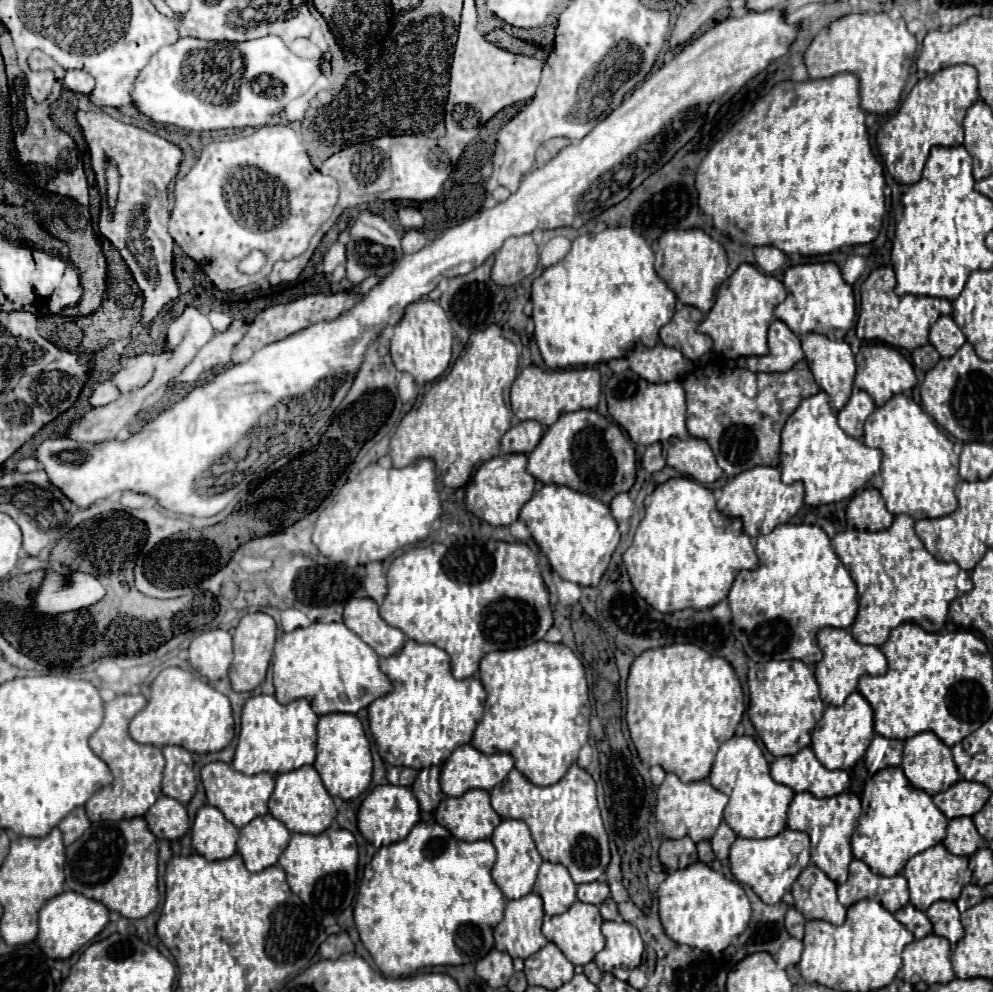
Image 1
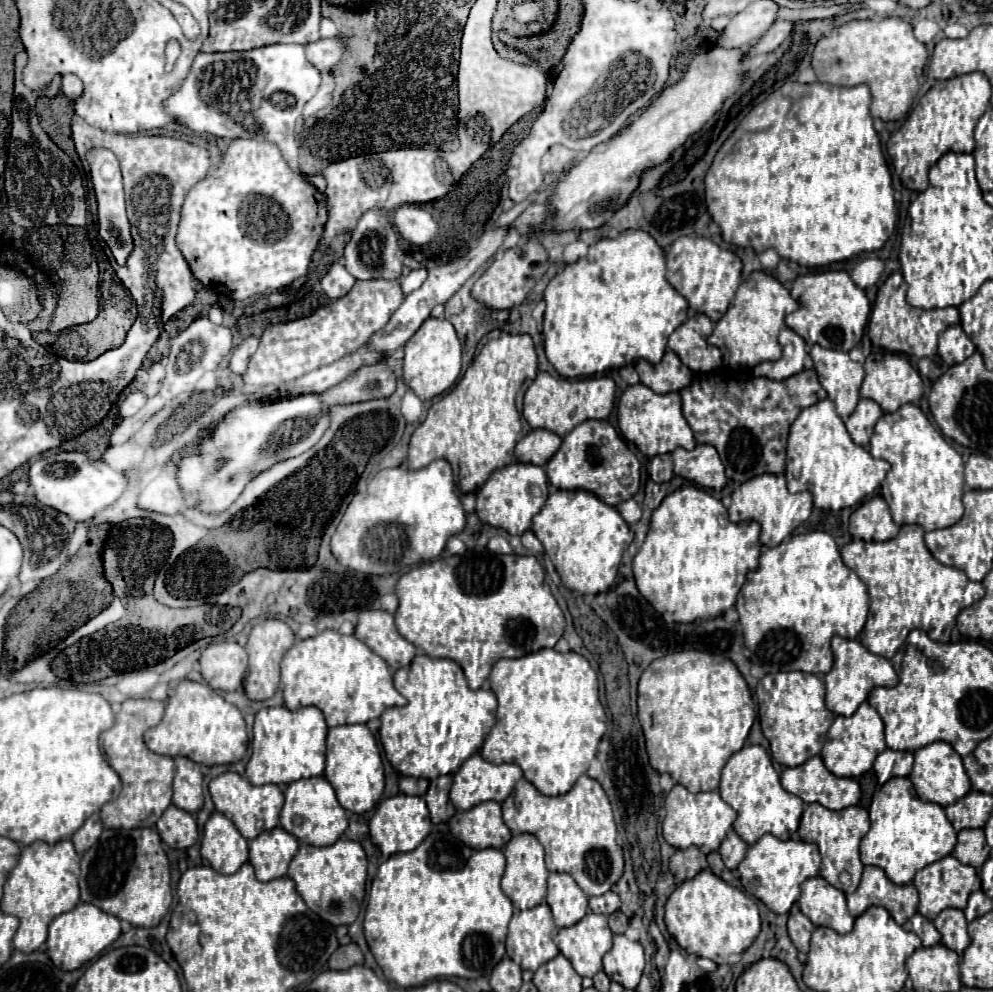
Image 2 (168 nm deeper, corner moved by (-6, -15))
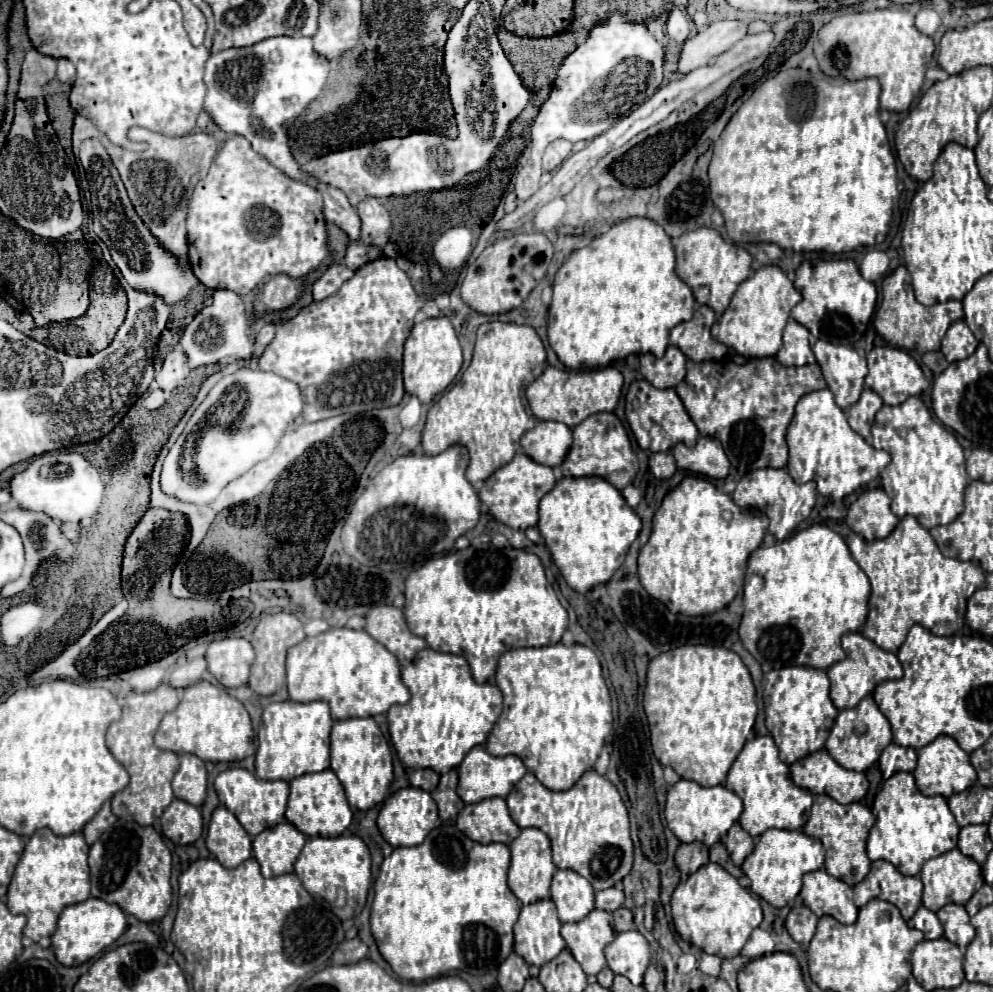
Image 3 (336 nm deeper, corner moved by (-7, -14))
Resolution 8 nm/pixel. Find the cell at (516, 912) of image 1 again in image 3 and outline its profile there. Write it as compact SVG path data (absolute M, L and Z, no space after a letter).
M552 900L522 906L514 926L514 952L528 964L544 966L566 948L560 936L560 920Z

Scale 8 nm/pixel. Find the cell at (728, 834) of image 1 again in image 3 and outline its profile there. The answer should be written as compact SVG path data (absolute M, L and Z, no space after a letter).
M734 824L734 826L728 830L726 838L724 838L724 846L726 846L728 854L730 854L730 860L732 860L736 866L740 866L740 864L744 862L744 858L752 852L754 842L752 842L750 834L742 830L740 824Z

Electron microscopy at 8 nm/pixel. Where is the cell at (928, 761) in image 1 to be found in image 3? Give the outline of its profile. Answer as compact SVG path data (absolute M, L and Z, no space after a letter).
M938 736L934 742L918 750L918 766L914 770L914 778L916 778L916 786L924 796L950 798L952 794L964 792L966 788L976 784L976 770L972 768L968 754L958 746L954 738Z

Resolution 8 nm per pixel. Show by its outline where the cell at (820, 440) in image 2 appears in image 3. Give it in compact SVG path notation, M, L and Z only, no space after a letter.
M828 388L810 392L800 398L796 414L788 426L786 442L790 448L788 474L792 474L794 482L804 484L812 480L818 486L818 494L834 500L842 500L854 490L870 484L890 464L888 452L874 450L860 434L848 426L844 412L836 406Z

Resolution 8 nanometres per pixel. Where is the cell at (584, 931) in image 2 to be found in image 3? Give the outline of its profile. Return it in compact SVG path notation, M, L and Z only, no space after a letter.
M592 910L580 922L562 924L560 934L586 974L598 974L606 966L604 946L616 938L612 914L604 910Z

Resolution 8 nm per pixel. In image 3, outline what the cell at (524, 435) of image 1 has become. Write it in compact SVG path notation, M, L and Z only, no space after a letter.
M538 422L520 438L524 454L544 466L560 466L572 446L572 430L560 422Z

